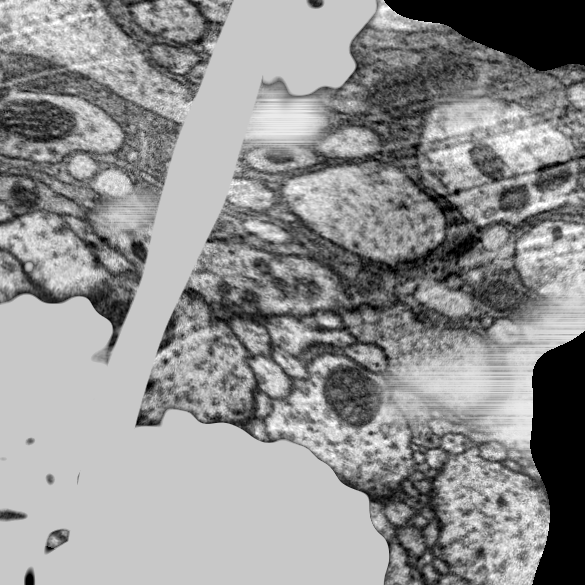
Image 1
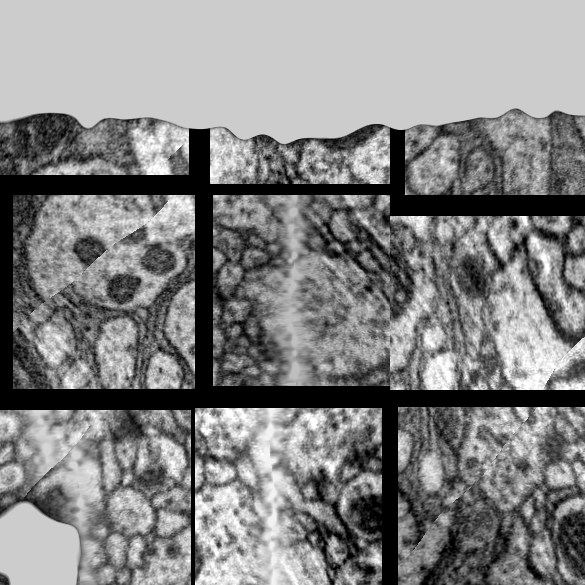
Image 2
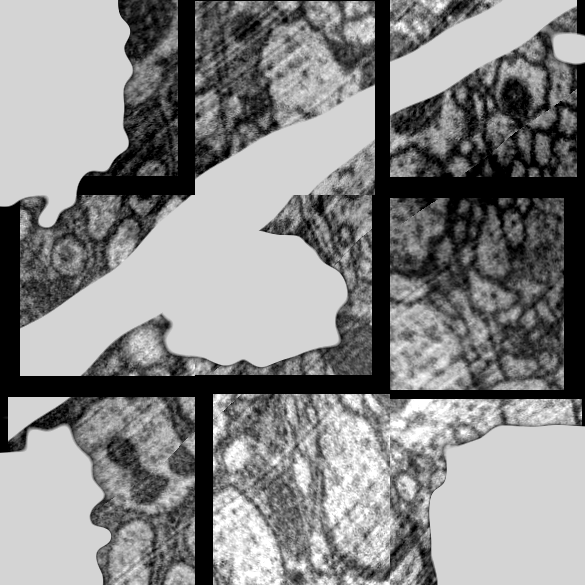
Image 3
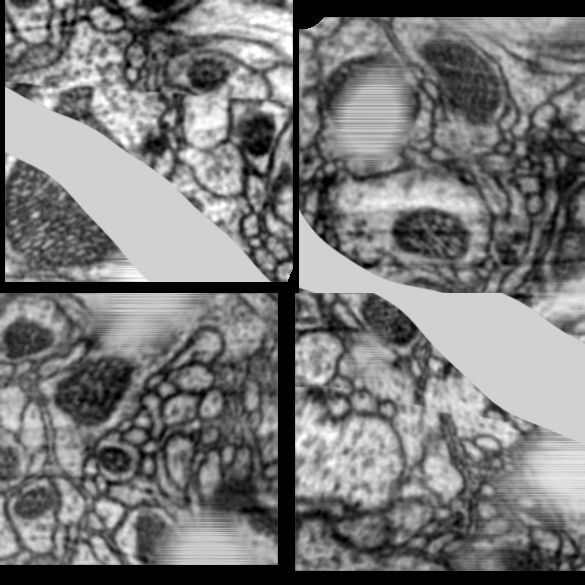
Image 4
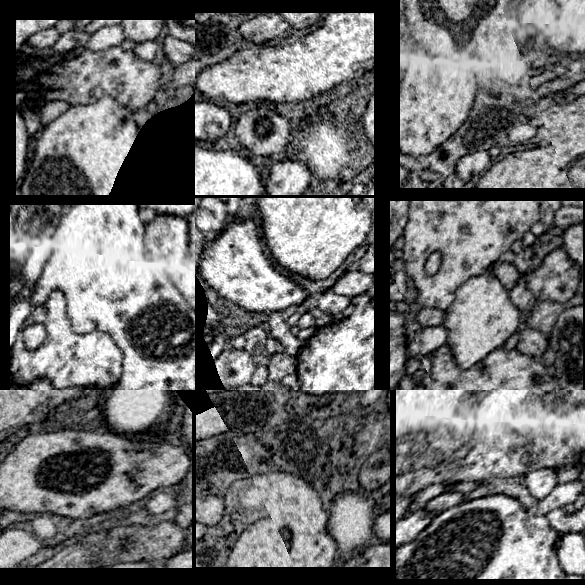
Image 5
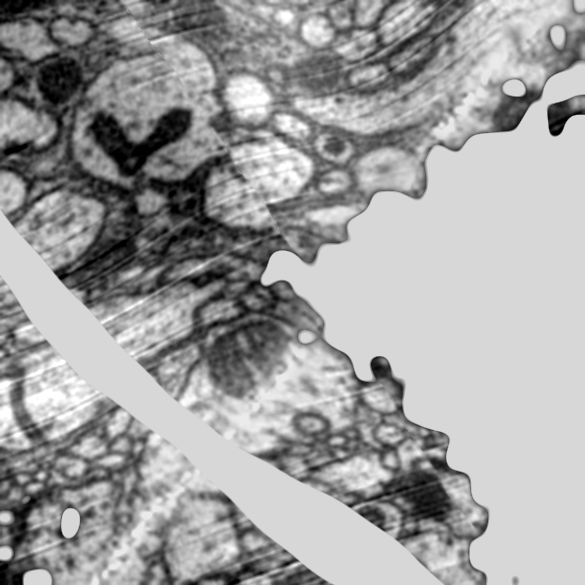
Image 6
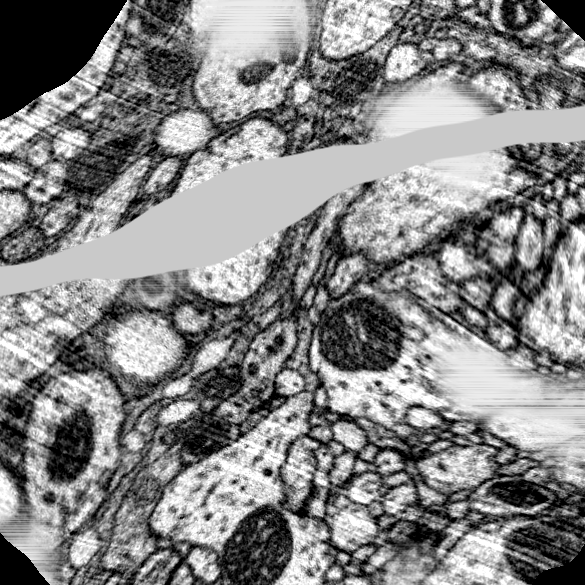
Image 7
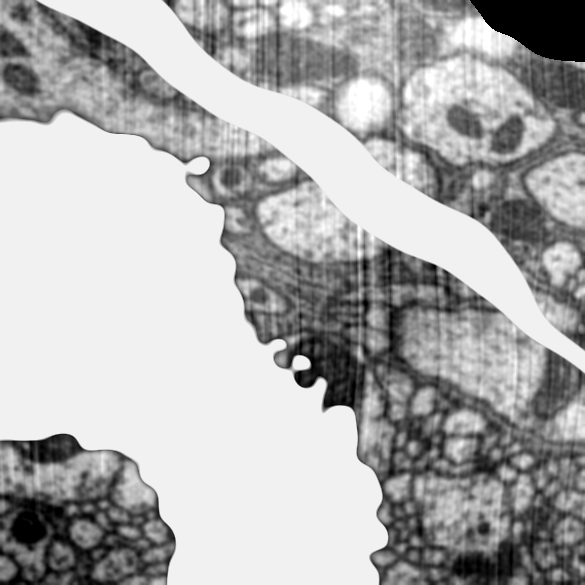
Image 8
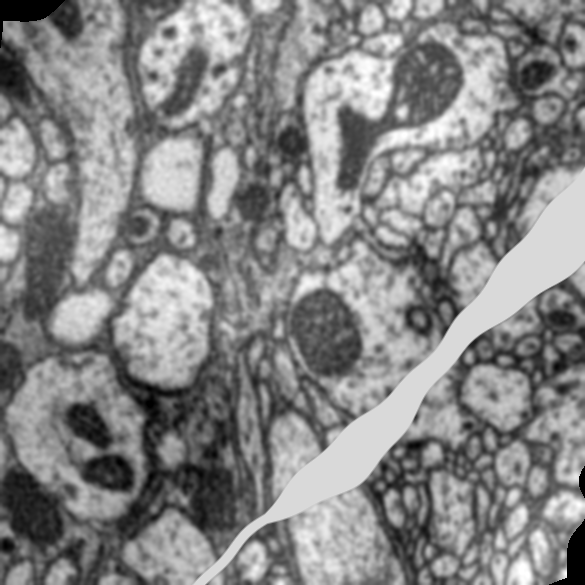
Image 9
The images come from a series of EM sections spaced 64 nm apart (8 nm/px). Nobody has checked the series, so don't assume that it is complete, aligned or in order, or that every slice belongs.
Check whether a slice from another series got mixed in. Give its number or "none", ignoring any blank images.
4

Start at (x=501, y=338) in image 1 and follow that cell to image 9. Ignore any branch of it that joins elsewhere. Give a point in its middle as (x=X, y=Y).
(x=254, y=562)

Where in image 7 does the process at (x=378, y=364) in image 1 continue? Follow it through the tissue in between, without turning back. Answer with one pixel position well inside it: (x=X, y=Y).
(x=348, y=269)

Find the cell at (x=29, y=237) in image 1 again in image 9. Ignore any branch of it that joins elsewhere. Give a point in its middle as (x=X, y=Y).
(x=458, y=85)

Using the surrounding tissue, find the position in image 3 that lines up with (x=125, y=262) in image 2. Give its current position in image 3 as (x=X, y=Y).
(x=115, y=484)

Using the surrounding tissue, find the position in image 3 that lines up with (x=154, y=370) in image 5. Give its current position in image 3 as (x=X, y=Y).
(x=443, y=129)

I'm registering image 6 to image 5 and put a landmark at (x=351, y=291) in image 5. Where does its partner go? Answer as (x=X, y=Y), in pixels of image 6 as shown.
(x=88, y=456)

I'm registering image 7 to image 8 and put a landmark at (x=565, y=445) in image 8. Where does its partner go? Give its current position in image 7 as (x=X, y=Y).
(x=576, y=149)

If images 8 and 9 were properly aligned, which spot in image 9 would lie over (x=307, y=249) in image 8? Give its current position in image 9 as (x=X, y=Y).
(x=201, y=295)

